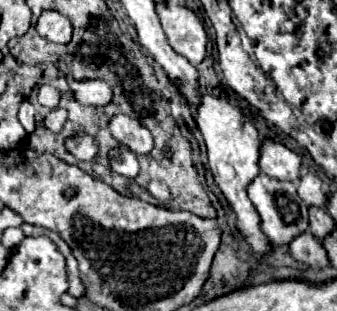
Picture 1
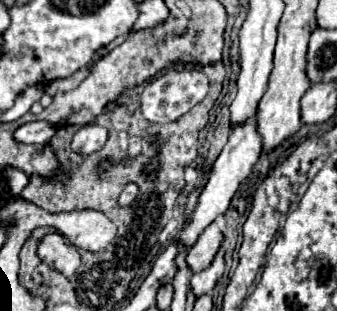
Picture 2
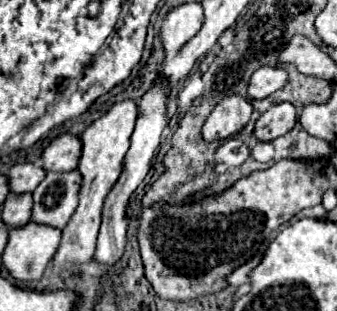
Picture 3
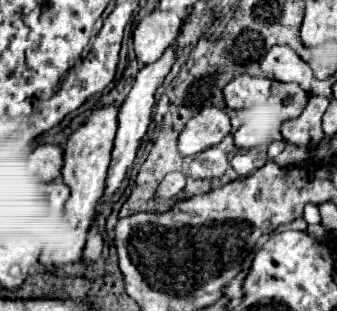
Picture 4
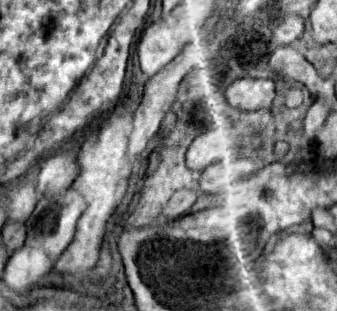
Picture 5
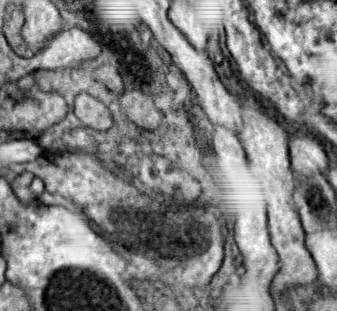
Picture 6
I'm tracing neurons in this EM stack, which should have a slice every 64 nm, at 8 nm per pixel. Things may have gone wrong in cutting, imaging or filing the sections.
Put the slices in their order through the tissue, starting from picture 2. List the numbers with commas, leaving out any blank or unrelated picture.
2, 6, 3, 4, 5, 1

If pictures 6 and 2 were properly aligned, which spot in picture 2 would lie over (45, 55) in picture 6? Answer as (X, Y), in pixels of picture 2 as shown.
(61, 228)

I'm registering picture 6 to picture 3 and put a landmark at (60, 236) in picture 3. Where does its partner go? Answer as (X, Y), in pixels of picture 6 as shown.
(304, 233)

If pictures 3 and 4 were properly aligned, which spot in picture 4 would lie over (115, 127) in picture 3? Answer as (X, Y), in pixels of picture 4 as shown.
(94, 142)

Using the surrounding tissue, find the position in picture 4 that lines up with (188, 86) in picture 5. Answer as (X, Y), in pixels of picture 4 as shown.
(180, 70)

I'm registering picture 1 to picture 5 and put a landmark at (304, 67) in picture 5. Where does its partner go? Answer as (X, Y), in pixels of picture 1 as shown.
(36, 65)

